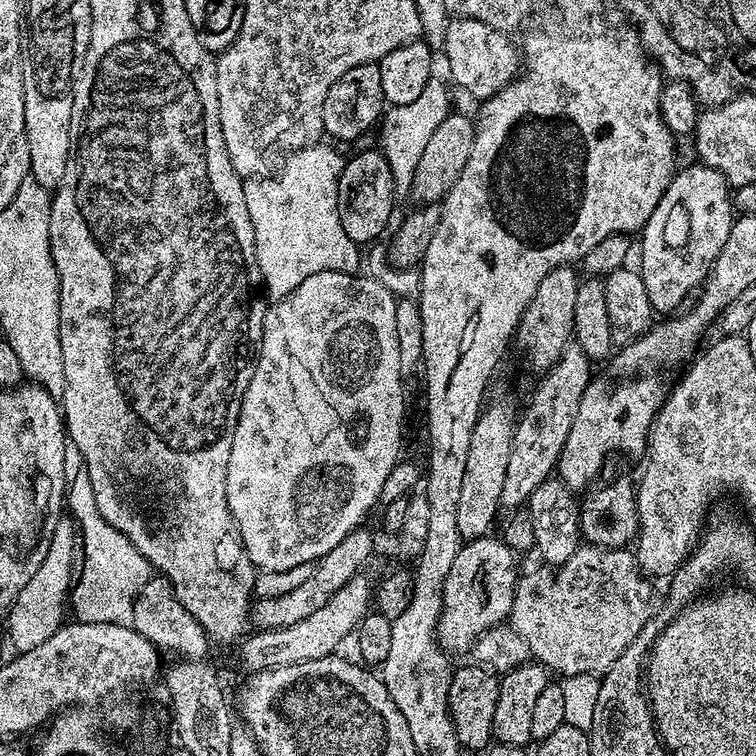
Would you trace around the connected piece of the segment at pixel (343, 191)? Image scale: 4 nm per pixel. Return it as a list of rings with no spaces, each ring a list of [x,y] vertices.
[[[379,151],[360,152],[353,160],[349,159],[345,163],[338,182],[338,218],[342,222],[342,230],[346,230],[355,244],[365,246],[371,240],[378,239],[384,231],[389,231],[388,219],[392,216],[392,204],[394,193],[390,166]]]

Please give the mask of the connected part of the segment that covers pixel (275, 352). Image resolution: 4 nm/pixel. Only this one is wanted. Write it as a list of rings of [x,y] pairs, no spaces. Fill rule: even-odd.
[[[319,272],[318,274],[310,274],[310,278],[306,278],[306,282],[302,282],[289,296],[279,297],[275,301],[276,304],[267,309],[264,314],[264,325],[262,326],[262,342],[260,343],[260,351],[256,358],[256,369],[250,378],[250,386],[246,386],[246,394],[240,403],[240,413],[238,414],[238,426],[234,426],[234,442],[230,446],[230,462],[228,463],[228,473],[226,474],[226,498],[230,510],[234,514],[234,518],[238,522],[238,530],[242,534],[242,542],[246,554],[250,554],[253,564],[257,569],[266,572],[277,572],[278,570],[290,570],[294,566],[302,566],[303,564],[311,564],[317,560],[321,560],[330,550],[334,550],[334,546],[338,546],[338,542],[342,542],[342,538],[346,538],[346,534],[350,534],[356,528],[361,527],[365,523],[364,515],[377,506],[382,494],[382,486],[385,485],[386,476],[393,470],[397,461],[401,459],[400,443],[404,440],[404,384],[406,377],[400,373],[398,364],[398,330],[396,328],[394,314],[396,313],[397,297],[392,295],[390,290],[386,290],[386,286],[382,286],[371,275],[353,274],[350,272]]]

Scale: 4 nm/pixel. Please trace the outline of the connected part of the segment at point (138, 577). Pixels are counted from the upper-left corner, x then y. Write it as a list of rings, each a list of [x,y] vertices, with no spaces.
[[[79,465],[73,478],[71,475],[66,492],[66,504],[78,527],[78,541],[85,547],[82,576],[75,580],[70,593],[70,612],[79,622],[106,622],[114,626],[129,626],[134,618],[134,602],[138,590],[150,582],[154,569],[148,559],[140,553],[114,526],[102,518],[94,488],[90,483],[87,465]]]

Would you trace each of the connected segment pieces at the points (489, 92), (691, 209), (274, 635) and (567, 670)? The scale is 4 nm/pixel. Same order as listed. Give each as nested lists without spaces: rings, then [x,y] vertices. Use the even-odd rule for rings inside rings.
[[[474,18],[449,19],[442,55],[448,59],[448,68],[452,71],[451,83],[465,88],[476,102],[488,100],[502,91],[517,75],[522,64],[517,45],[515,48],[508,39],[505,33],[486,26],[486,22],[478,22]]]
[[[693,162],[689,168],[677,171],[662,194],[662,202],[654,206],[654,214],[650,214],[638,236],[638,271],[657,313],[675,313],[679,304],[703,285],[709,268],[722,246],[726,246],[726,238],[730,238],[733,219],[730,185],[717,168]]]
[[[361,574],[350,578],[350,582],[346,582],[346,586],[342,586],[342,590],[338,590],[338,594],[334,594],[334,598],[330,598],[322,610],[302,618],[302,622],[294,622],[294,626],[266,628],[253,631],[253,636],[247,635],[239,645],[247,671],[254,673],[278,666],[294,666],[294,662],[314,662],[314,658],[333,655],[339,649],[336,647],[355,633],[357,624],[373,603],[374,592],[368,589],[366,576]]]
[[[585,543],[571,556],[570,562],[562,562],[559,566],[539,566],[533,572],[528,572],[519,577],[516,581],[516,593],[514,594],[514,602],[512,603],[512,615],[510,617],[510,625],[513,631],[521,636],[529,647],[531,655],[535,657],[539,663],[553,673],[561,672],[561,677],[567,678],[574,675],[590,675],[603,674],[608,671],[610,666],[614,666],[614,662],[618,662],[618,658],[626,650],[634,638],[638,637],[642,626],[645,626],[648,619],[651,618],[654,611],[654,601],[652,602],[652,588],[649,577],[645,576],[639,568],[636,567],[636,557],[627,547],[622,548],[598,548],[594,544]]]

